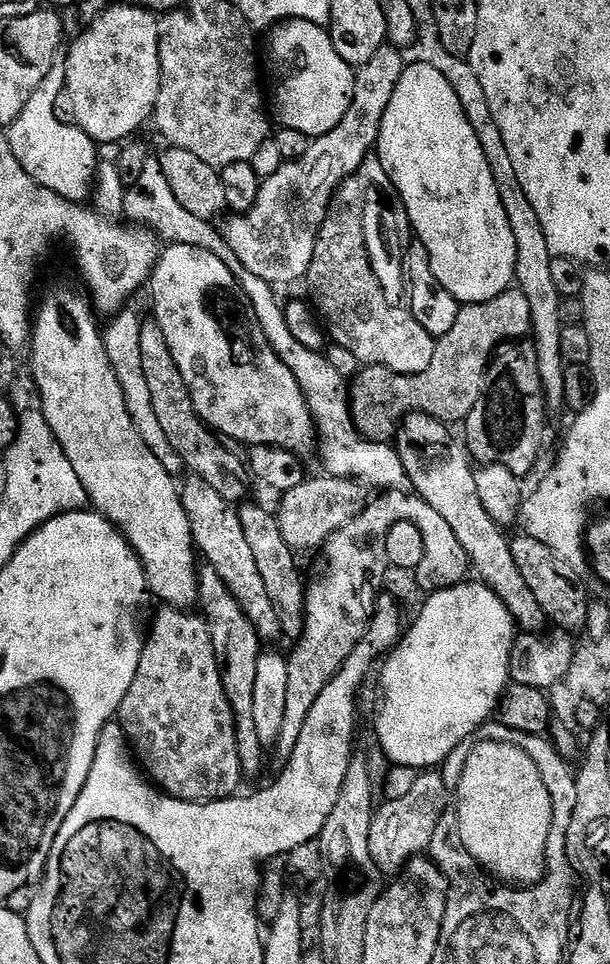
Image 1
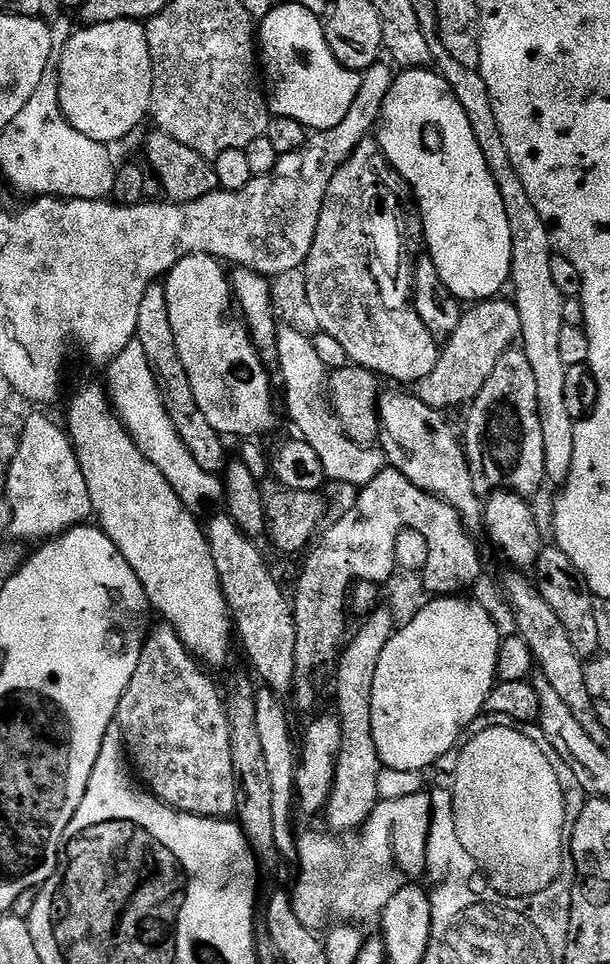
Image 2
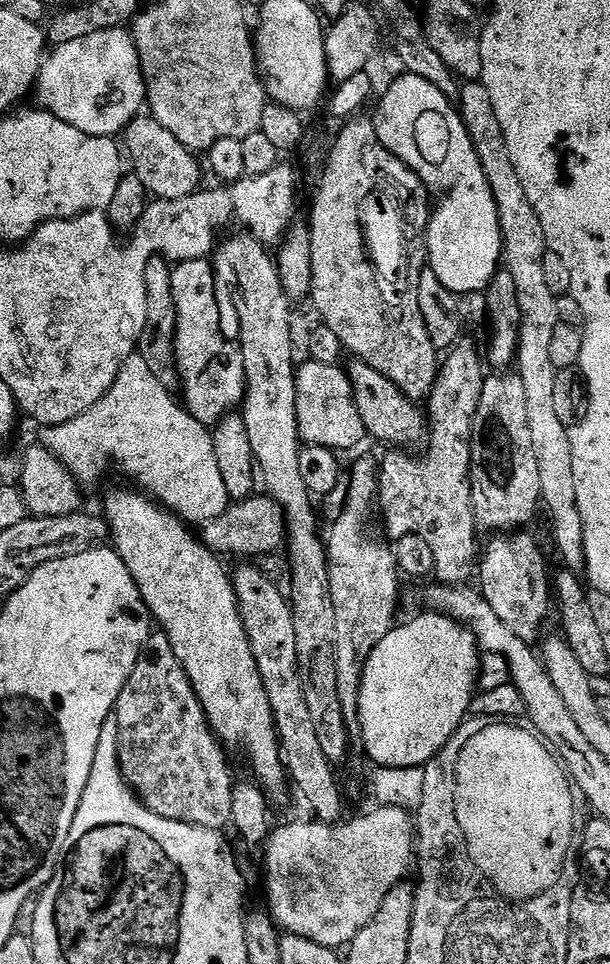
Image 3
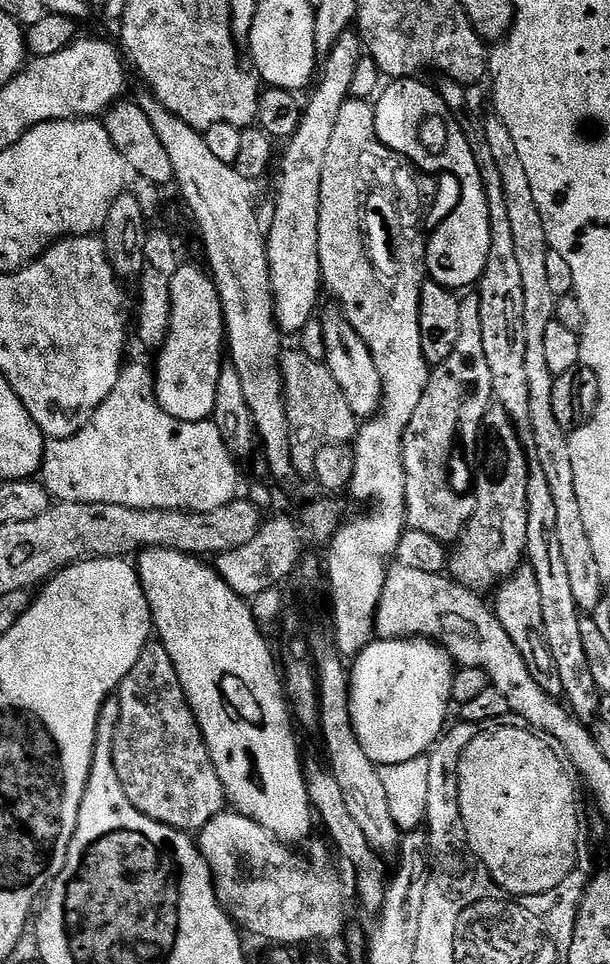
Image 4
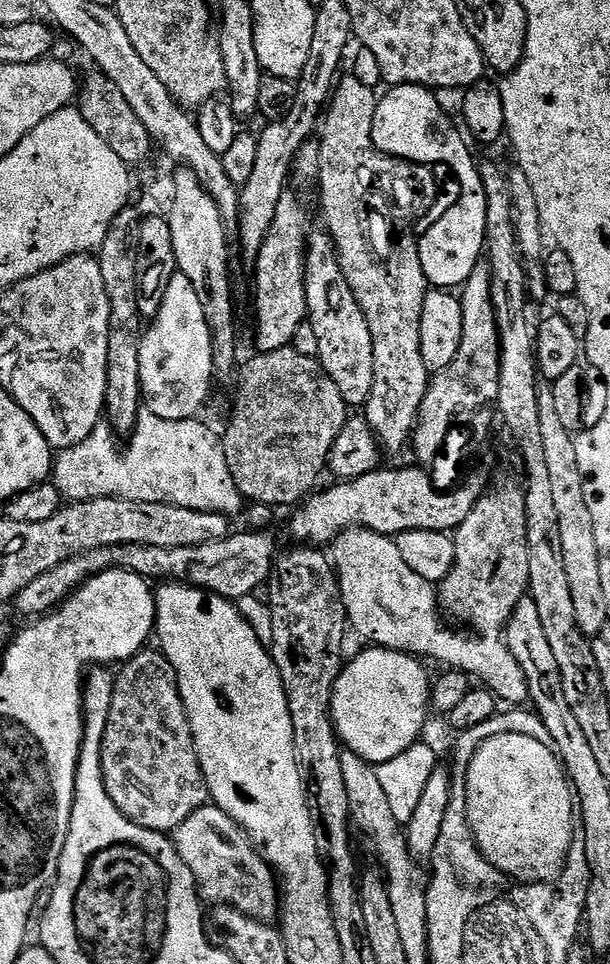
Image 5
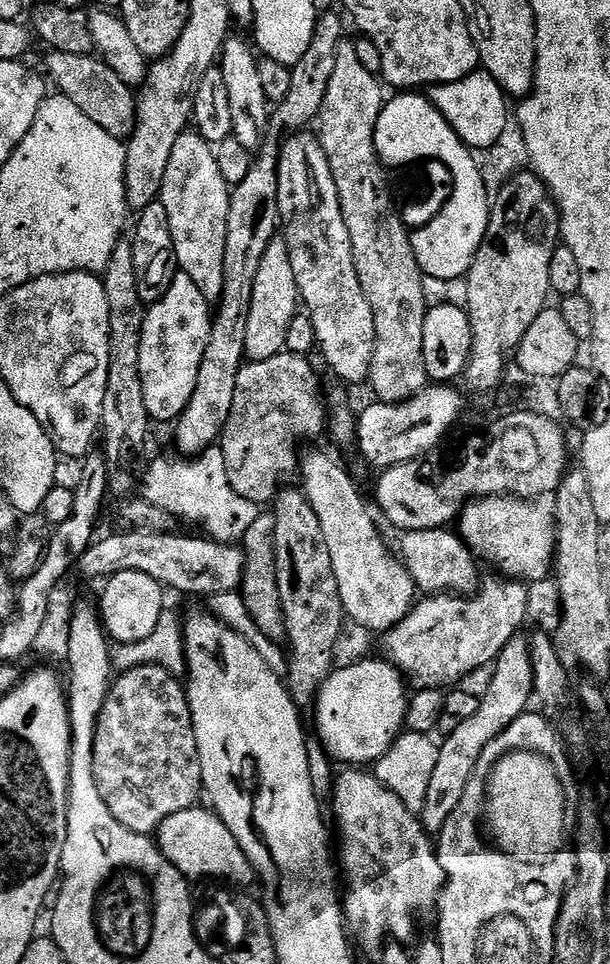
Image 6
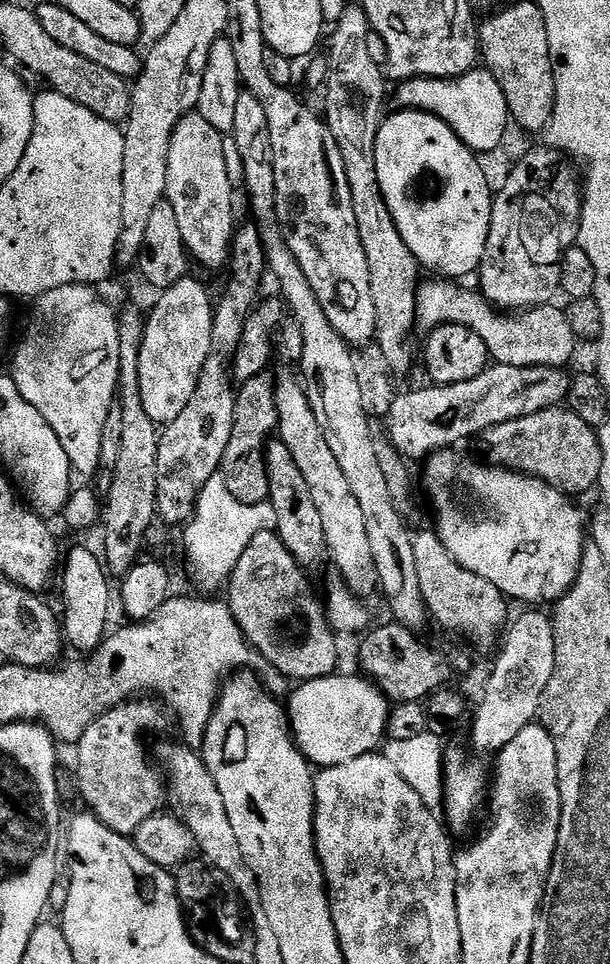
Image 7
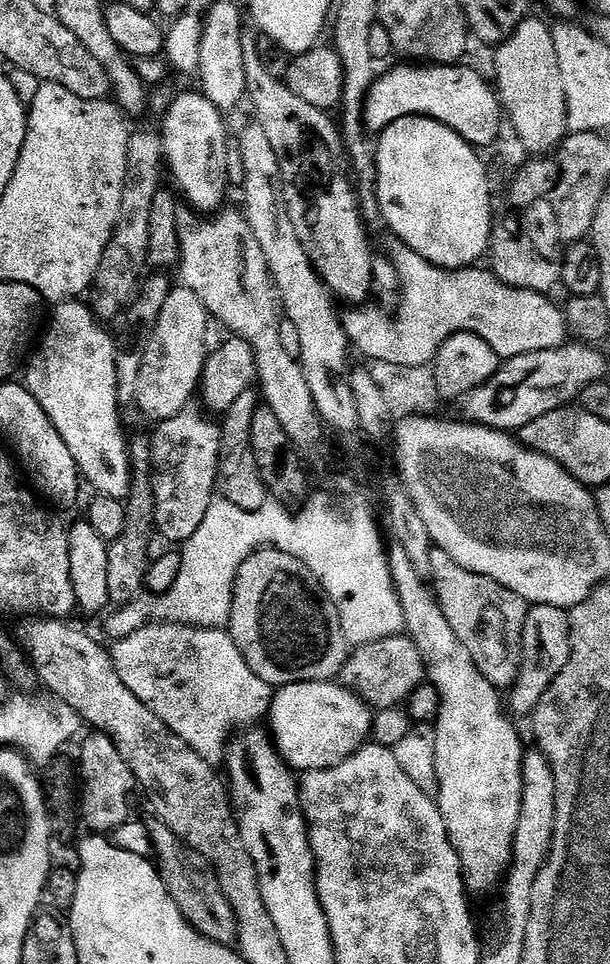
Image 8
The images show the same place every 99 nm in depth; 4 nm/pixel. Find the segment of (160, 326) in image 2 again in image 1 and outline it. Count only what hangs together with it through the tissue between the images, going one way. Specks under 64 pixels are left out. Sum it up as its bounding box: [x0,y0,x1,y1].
[140,318,250,506]

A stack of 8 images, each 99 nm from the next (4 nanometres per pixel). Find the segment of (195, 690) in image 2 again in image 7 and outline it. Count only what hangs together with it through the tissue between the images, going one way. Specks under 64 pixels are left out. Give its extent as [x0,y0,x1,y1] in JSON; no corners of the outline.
[74,698,170,837]

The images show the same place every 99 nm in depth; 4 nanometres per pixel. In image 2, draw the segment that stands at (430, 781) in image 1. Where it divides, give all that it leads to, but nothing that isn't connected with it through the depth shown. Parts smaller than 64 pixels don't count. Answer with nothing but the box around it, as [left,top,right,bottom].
[290,791,432,930]

